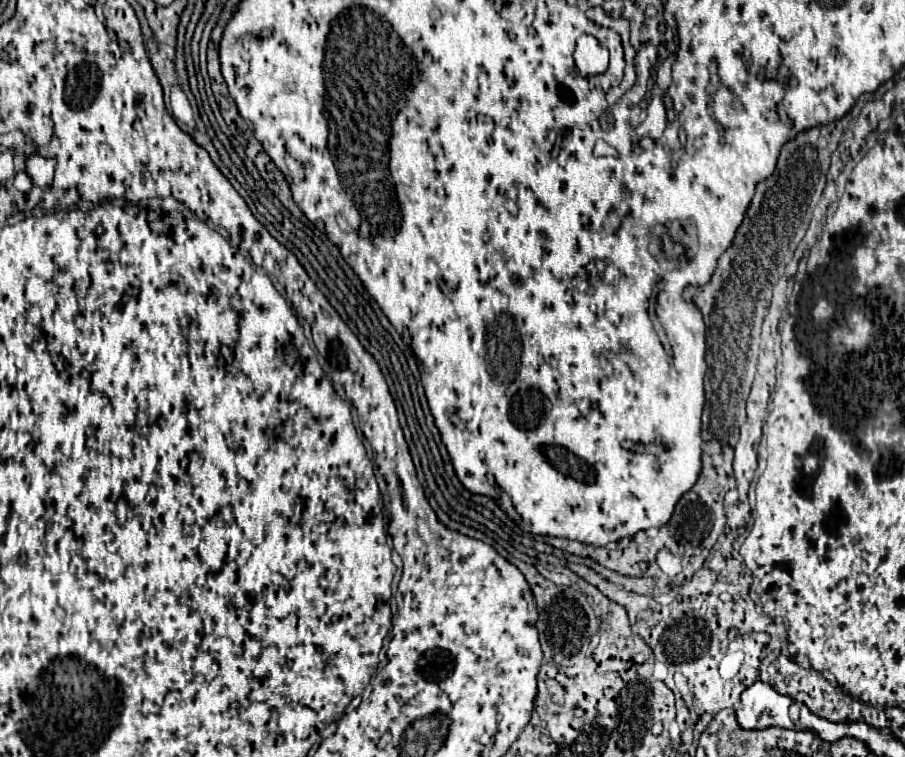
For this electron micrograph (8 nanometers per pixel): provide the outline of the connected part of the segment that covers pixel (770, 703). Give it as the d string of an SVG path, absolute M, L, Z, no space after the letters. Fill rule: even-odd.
M755 681L741 693L737 721L743 729L791 727L789 719L791 697L777 693L769 683Z

